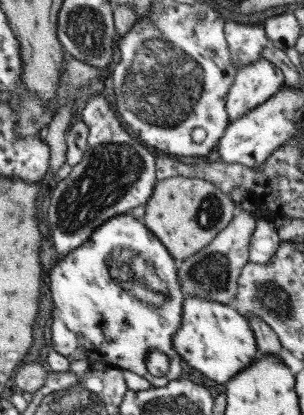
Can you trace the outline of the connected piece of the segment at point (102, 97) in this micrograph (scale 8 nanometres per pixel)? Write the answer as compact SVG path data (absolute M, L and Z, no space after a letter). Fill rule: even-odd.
M106 88L94 91L86 98L76 117L88 128L86 149L81 162L71 167L70 174L57 180L47 206L47 224L59 255L67 254L83 244L108 218L145 205L158 182L155 177L155 156L121 126Z

